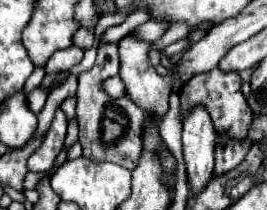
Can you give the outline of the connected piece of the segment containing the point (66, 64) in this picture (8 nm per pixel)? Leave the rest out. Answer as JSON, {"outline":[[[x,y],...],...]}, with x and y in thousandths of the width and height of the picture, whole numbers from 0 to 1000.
{"outline":[[[292,219],[255,229],[247,248],[202,248],[202,267],[187,267],[187,286],[172,295],[172,352],[217,352],[240,333],[270,333],[270,314],[285,314],[315,267],[315,238],[300,238]]]}

